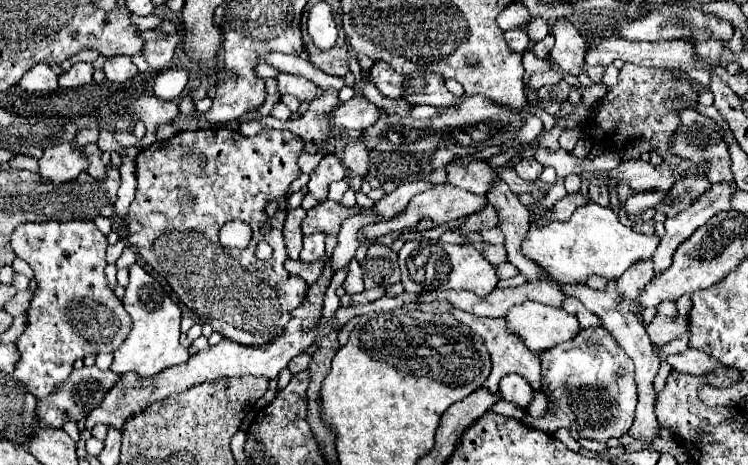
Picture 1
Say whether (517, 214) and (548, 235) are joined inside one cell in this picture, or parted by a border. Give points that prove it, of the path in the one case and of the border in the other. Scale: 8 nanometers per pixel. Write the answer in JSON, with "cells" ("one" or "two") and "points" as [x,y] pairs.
{"cells":"two","points":[[532,222],[529,232],[527,232],[521,244],[522,253],[527,258],[530,258],[530,261],[542,266],[542,269],[546,270],[552,281]]}

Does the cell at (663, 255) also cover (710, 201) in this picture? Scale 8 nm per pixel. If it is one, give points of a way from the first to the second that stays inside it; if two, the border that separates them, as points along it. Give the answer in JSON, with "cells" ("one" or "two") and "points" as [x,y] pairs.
{"cells":"one","points":[[684,225]]}

